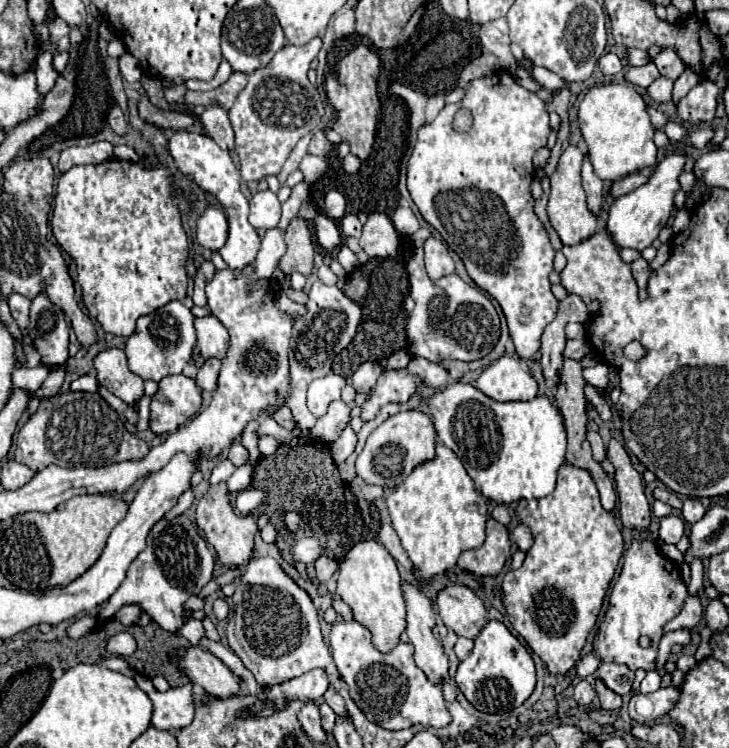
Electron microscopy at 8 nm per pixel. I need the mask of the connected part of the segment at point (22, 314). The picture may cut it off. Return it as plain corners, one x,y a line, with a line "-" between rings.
11,293
11,295
7,297
7,303
9,303
9,309
11,309
13,319
15,319
17,325
27,333
27,323
29,323
29,305
31,305
31,301
29,301
25,295

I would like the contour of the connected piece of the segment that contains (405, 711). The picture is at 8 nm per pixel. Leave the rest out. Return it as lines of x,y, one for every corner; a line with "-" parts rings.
357,621
335,623
331,629
329,643
331,643
331,655
335,659
335,665
343,677
343,681
349,685
351,699
357,703
357,707
365,713
365,717
369,721
375,721
379,727
393,729
393,731
409,729
413,725
441,729
441,727
447,727
451,723
451,715
445,707
445,699
443,699
441,689
435,687
433,683
429,683
427,677
423,675
423,671
419,671
419,667
413,661
413,645
411,643
399,641
393,651
381,653
371,641
371,631

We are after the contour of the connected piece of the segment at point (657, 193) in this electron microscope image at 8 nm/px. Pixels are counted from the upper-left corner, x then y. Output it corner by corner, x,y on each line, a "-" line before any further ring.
675,153
671,157
667,157
663,163
659,163
659,167
655,169
655,173
651,175
649,183
641,185
639,189
617,197
611,203
609,209
609,217
607,217
607,233
611,235
615,247
619,249
635,249
635,251
643,251
645,247
649,247
653,243
653,239
659,235
659,231
665,227
667,219
671,217
673,211
673,195
675,191
679,191
679,181
677,175
683,171
687,157
681,153

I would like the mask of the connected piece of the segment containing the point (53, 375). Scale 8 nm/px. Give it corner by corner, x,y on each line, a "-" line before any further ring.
53,367
49,371
49,377
45,379
43,387
35,393
37,397
51,397
51,395
57,395
61,385
63,385
63,379
65,379
65,367

